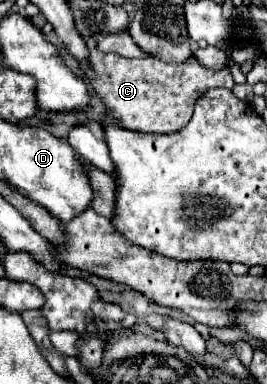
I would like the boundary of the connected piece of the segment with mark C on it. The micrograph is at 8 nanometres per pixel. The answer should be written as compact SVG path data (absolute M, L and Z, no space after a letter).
M86 42L90 48L90 64L86 76L94 84L100 100L114 112L120 126L138 132L170 134L184 128L192 116L194 102L210 88L232 88L234 80L230 68L212 70L202 66L194 56L184 64L164 64L156 58L128 60L118 54L96 52L96 42Z

